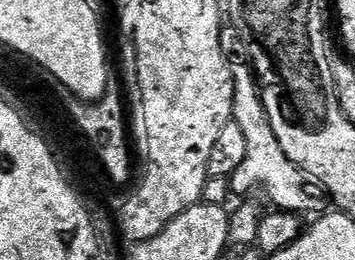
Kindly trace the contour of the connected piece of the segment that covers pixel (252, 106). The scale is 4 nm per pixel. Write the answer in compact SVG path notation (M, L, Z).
M240 75L236 77L232 120L238 123L238 127L242 127L246 139L246 163L239 171L239 176L244 177L245 183L261 189L268 196L267 204L273 210L297 215L323 214L325 212L323 203L316 201L317 190L313 188L305 174L293 171L292 160L282 151L282 143L278 143L278 135L274 135L274 127L270 127L270 119L266 115L266 107L258 92L258 82L255 76L242 77Z

